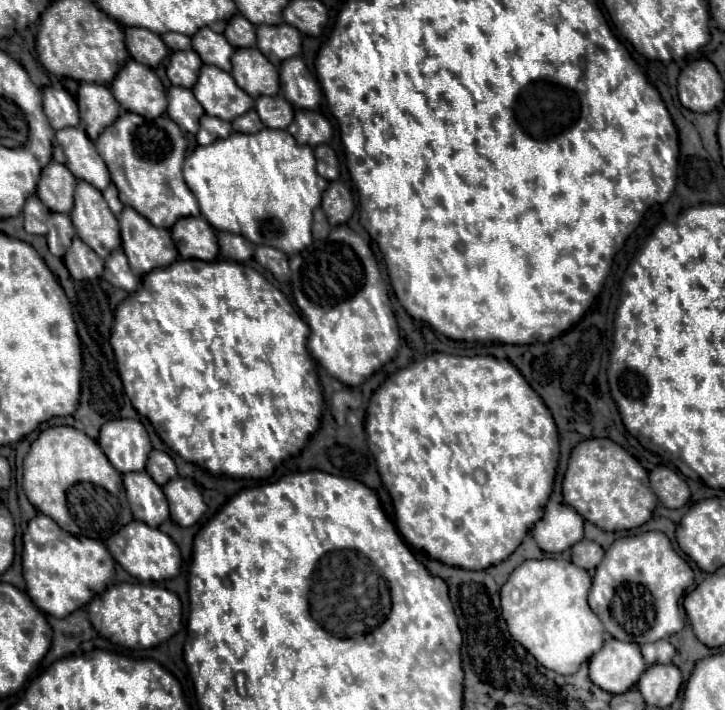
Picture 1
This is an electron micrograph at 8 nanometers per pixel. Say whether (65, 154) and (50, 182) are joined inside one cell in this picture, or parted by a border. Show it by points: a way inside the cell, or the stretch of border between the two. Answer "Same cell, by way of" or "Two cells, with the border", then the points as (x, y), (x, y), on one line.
Two cells, with the border (52, 160), (56, 161), (57, 163), (61, 163), (61, 165), (65, 165), (65, 167), (68, 167), (69, 171), (72, 171), (72, 174), (78, 180)

